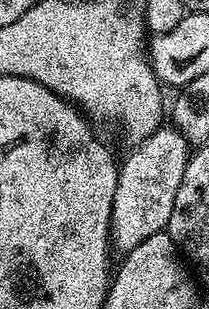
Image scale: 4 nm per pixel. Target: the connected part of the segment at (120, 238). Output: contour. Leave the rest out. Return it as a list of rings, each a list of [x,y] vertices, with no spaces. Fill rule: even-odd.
[[[161,126],[157,132],[139,141],[128,157],[123,157],[118,174],[118,186],[114,190],[114,206],[110,214],[112,231],[111,247],[123,254],[134,250],[152,234],[167,229],[170,210],[174,210],[174,198],[178,198],[178,186],[182,186],[182,174],[186,174],[190,145],[181,132],[172,126]]]

